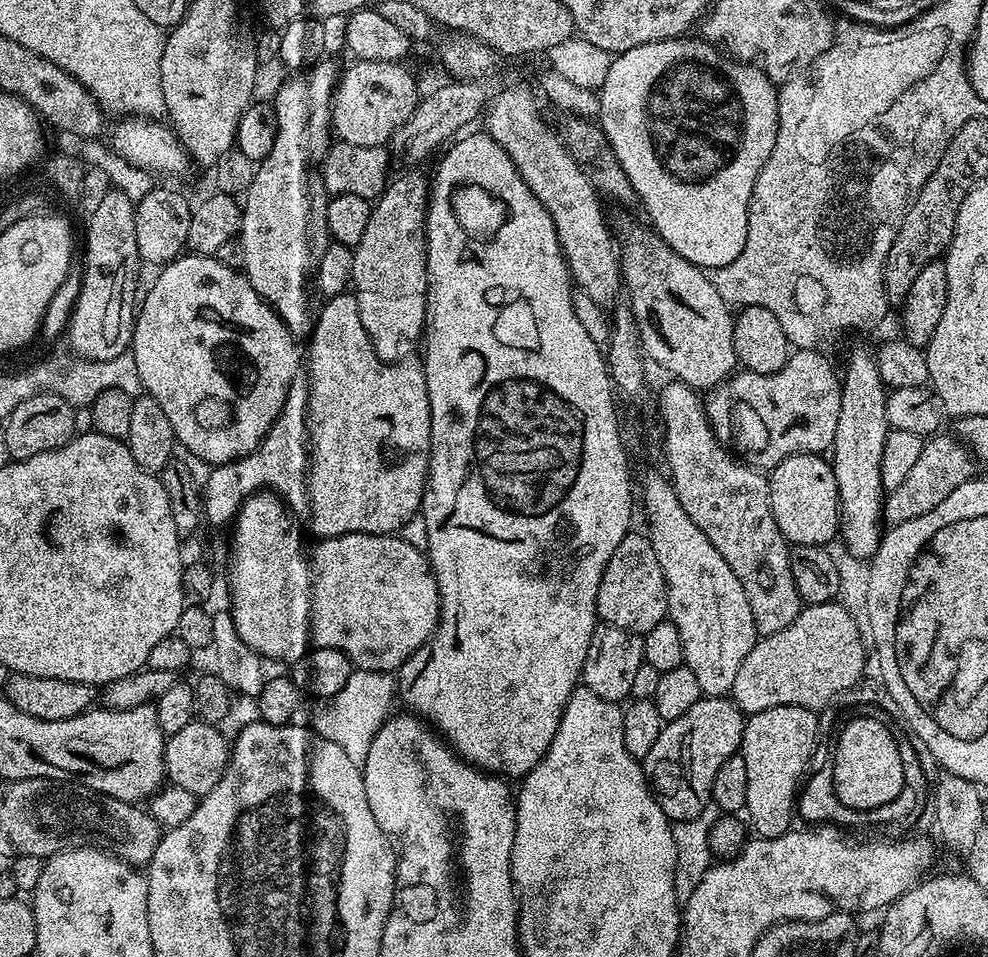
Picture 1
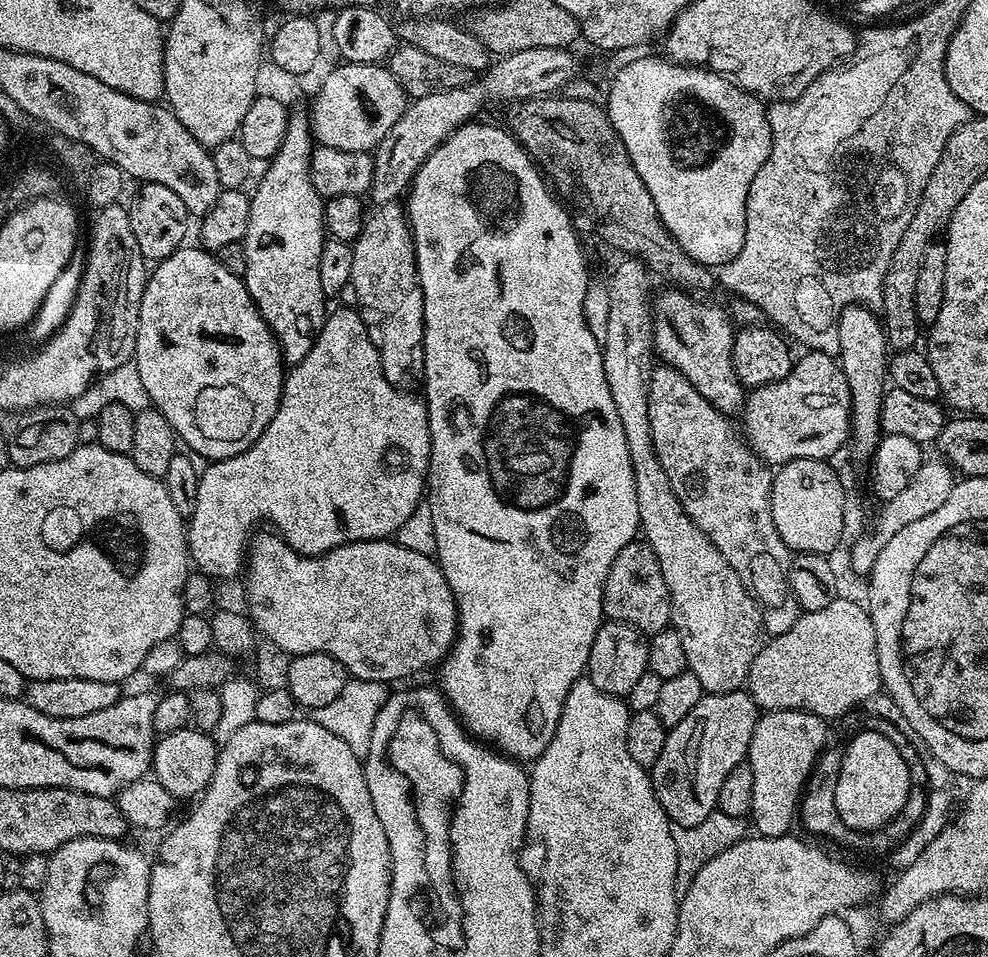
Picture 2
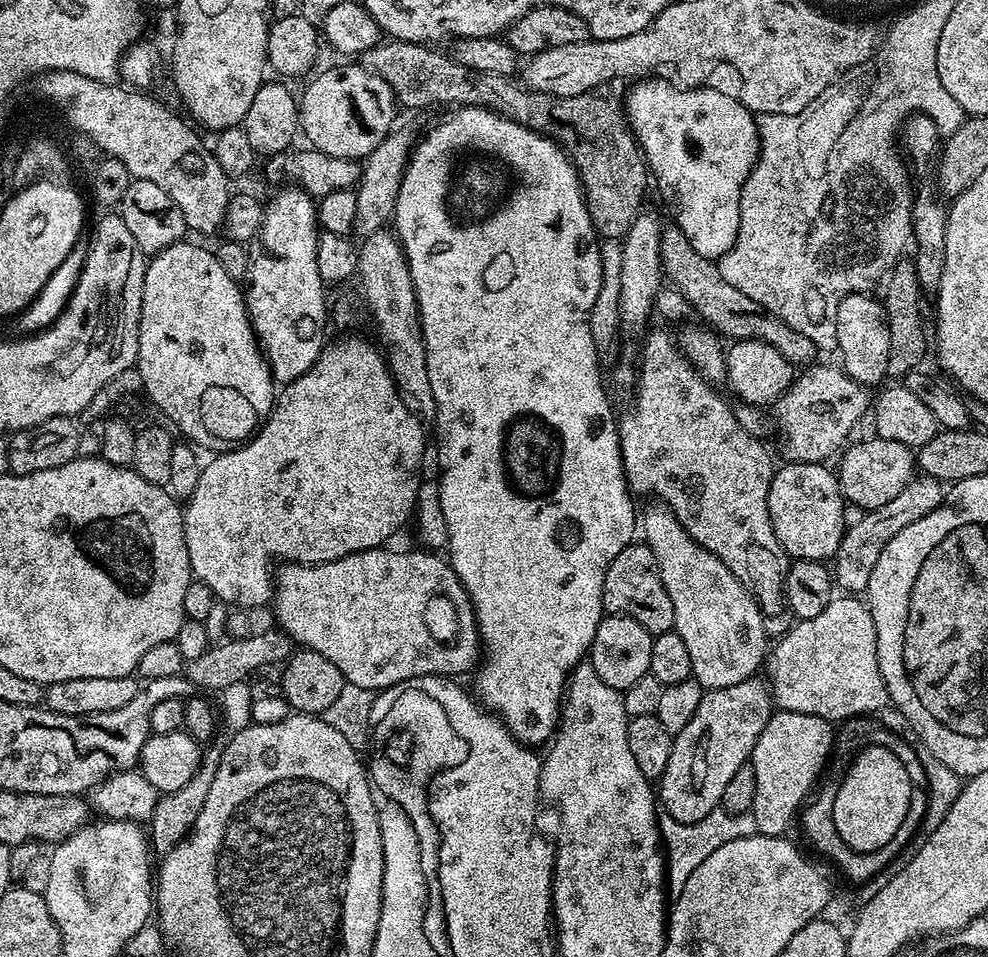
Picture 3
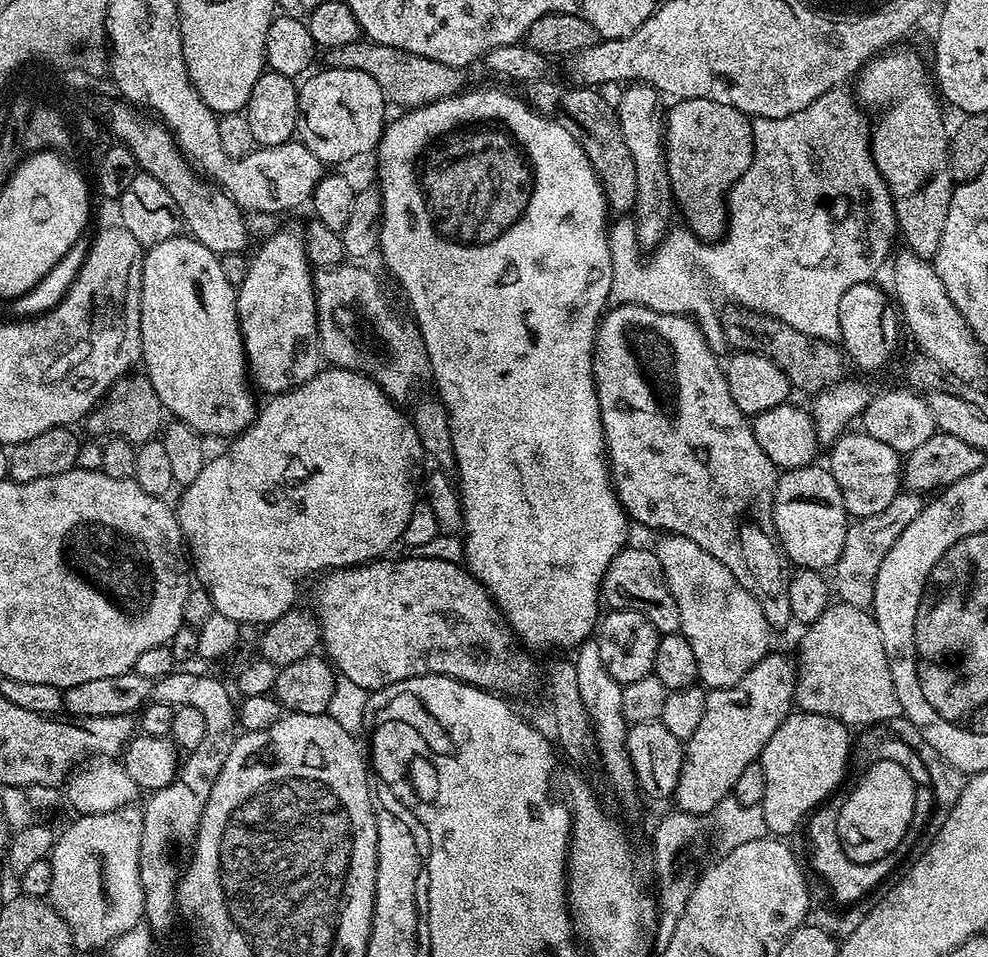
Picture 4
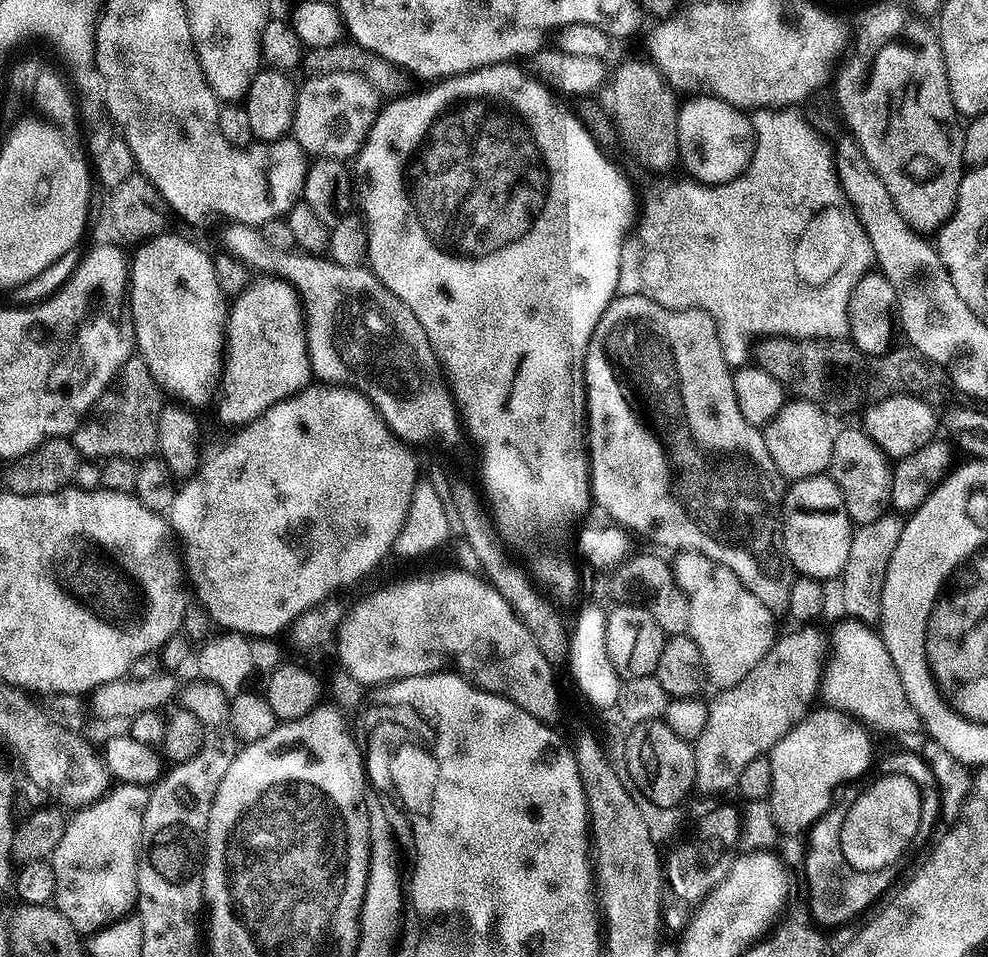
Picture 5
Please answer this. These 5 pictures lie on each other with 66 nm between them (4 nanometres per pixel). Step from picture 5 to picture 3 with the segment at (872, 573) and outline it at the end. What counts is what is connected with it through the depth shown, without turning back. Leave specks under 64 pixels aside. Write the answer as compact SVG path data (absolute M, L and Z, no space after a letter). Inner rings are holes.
M917 475L906 486L906 490L900 491L886 506L865 511L861 520L856 520L847 525L844 529L844 537L838 546L834 557L834 580L837 585L840 584L845 593L864 594L867 593L870 574L874 562L878 562L878 554L886 550L886 542L898 534L910 522L918 522L918 518L926 518L935 508L940 507L944 502L946 488L941 481L936 480L933 476Z

